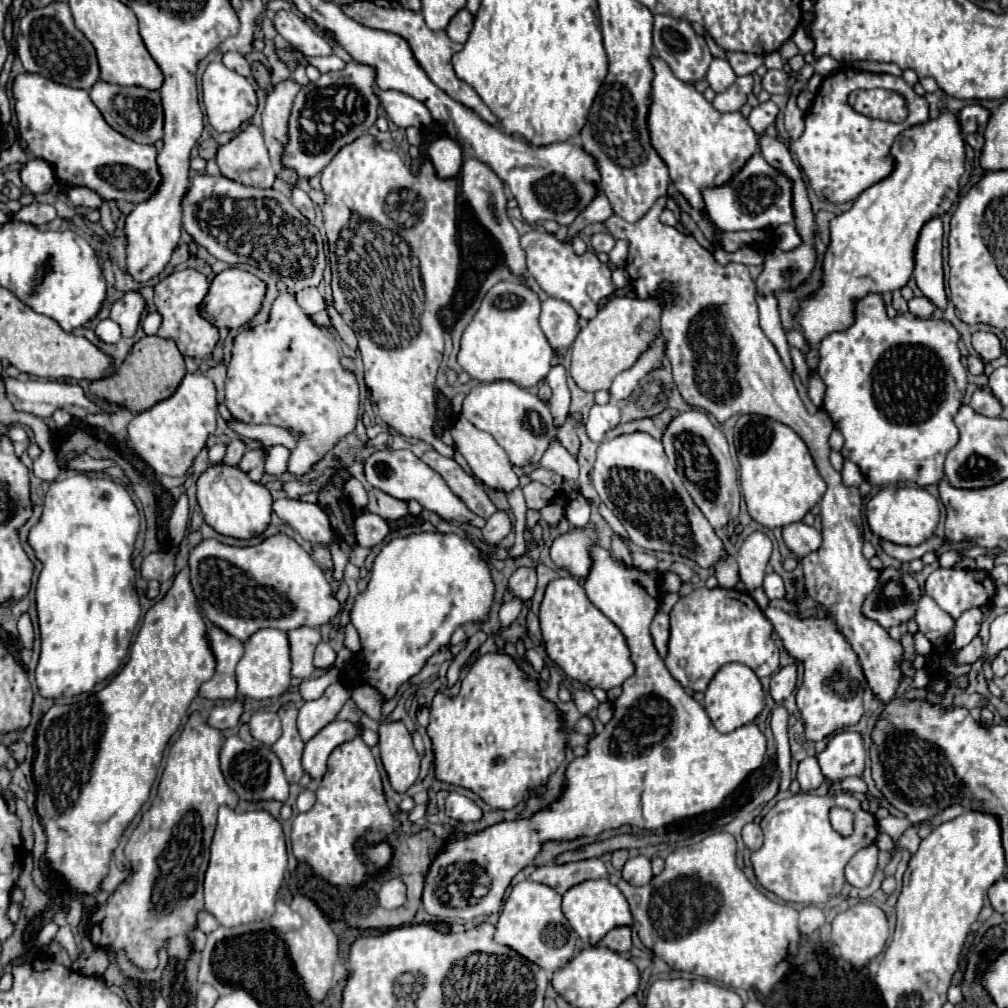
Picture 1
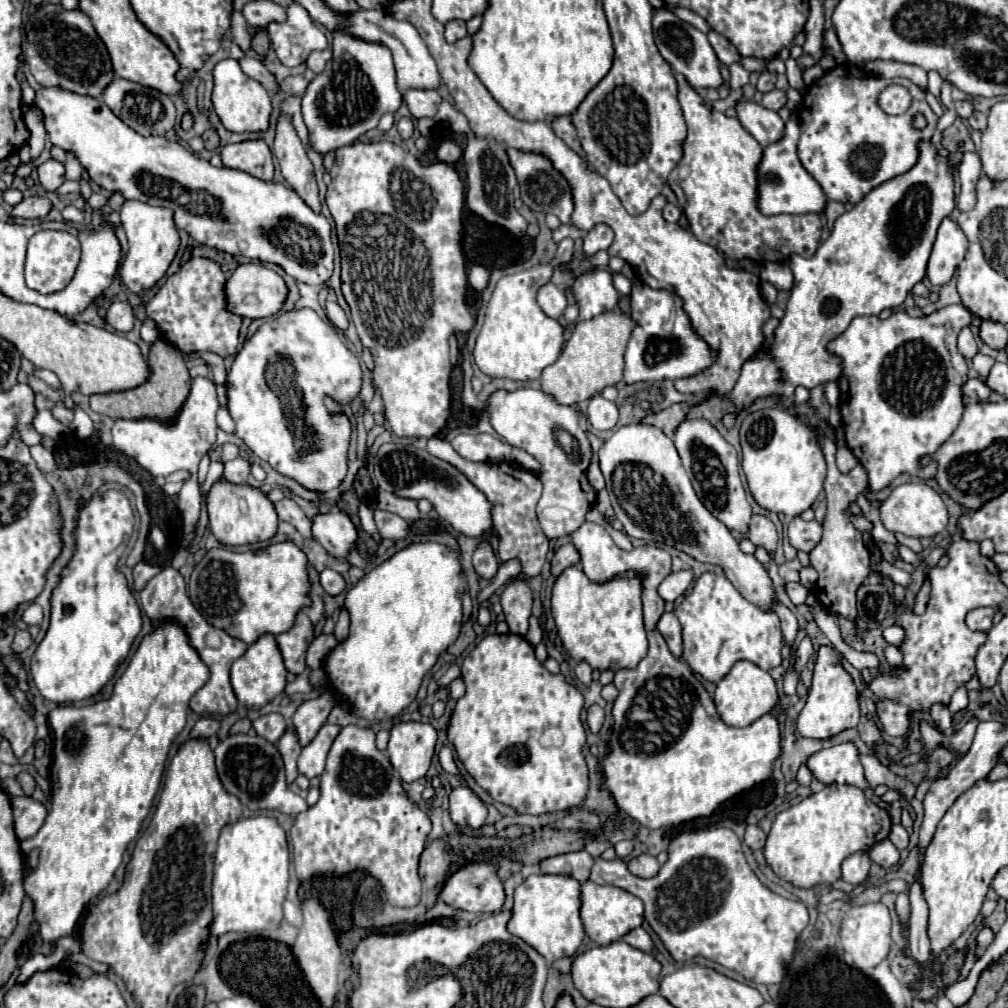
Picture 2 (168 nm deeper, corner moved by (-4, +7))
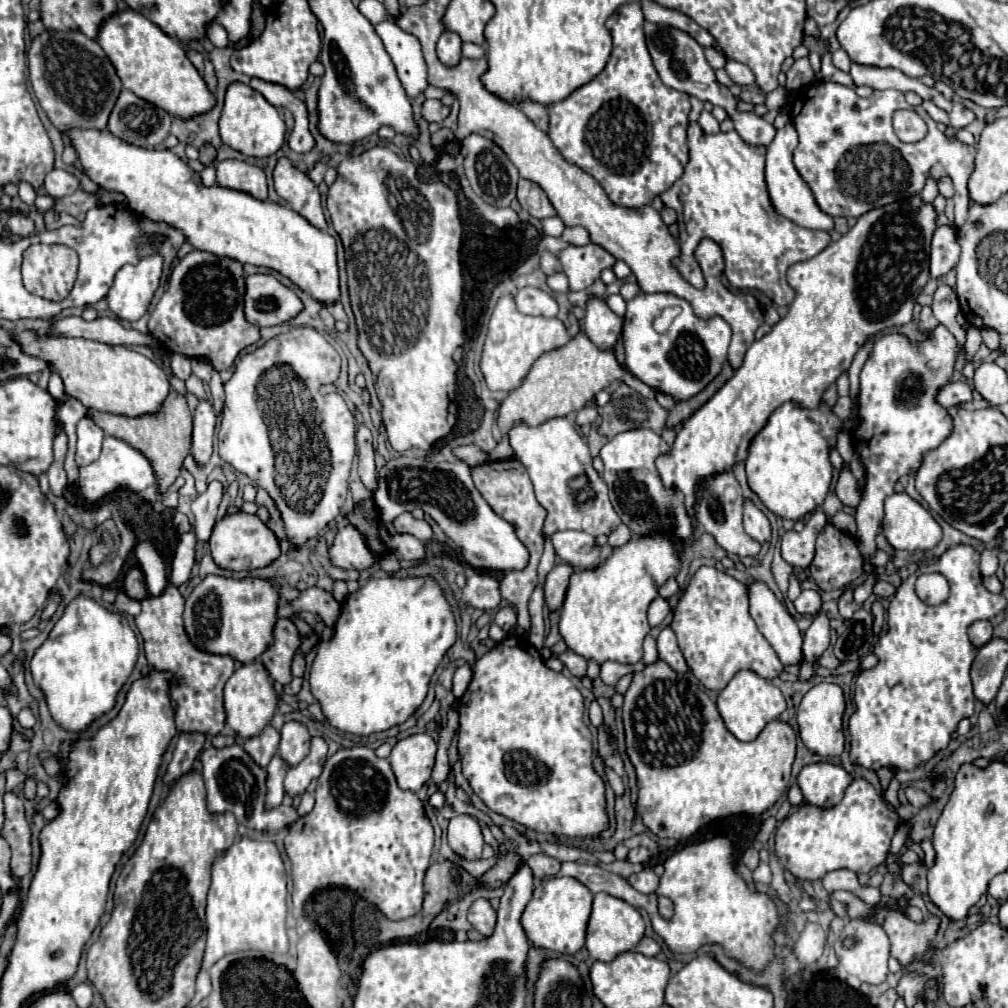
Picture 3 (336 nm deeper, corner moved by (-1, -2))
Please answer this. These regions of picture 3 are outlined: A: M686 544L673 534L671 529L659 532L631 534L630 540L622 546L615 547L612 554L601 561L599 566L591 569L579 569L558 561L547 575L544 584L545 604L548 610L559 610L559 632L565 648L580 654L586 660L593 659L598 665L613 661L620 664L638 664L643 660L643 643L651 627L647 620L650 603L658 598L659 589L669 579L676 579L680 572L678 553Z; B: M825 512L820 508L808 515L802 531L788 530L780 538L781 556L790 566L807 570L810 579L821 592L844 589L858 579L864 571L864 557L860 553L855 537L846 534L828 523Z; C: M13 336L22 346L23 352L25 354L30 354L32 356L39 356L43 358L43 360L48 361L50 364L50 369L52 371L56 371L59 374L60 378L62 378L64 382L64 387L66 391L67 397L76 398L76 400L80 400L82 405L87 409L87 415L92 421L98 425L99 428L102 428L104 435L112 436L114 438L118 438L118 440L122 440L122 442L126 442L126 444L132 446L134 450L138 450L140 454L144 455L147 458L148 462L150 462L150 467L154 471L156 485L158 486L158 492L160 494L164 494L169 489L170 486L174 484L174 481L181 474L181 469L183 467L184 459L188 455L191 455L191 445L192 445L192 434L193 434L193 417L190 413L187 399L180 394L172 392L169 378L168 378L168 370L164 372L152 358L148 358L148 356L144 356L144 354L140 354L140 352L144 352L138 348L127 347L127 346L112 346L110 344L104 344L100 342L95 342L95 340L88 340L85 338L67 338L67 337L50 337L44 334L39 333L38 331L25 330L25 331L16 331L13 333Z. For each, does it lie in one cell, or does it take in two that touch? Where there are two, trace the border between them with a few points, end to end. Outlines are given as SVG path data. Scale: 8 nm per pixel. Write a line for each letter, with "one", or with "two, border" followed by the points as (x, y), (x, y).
A: two, border (576, 568), (569, 577), (565, 597), (560, 609)
B: two, border (828, 523), (815, 538), (814, 554), (806, 569)
C: two, border (171, 391), (156, 414), (129, 417), (108, 411), (87, 409)

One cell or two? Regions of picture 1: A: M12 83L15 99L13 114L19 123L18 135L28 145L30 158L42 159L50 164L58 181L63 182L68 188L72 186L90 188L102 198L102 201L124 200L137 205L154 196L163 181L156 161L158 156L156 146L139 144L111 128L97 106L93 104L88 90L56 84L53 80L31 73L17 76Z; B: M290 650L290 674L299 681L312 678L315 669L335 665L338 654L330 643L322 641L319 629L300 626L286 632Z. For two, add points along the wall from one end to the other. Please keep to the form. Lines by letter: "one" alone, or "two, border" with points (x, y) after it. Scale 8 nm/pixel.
A: one
B: two, border (322, 641), (315, 647), (313, 652), (312, 663), (315, 668)

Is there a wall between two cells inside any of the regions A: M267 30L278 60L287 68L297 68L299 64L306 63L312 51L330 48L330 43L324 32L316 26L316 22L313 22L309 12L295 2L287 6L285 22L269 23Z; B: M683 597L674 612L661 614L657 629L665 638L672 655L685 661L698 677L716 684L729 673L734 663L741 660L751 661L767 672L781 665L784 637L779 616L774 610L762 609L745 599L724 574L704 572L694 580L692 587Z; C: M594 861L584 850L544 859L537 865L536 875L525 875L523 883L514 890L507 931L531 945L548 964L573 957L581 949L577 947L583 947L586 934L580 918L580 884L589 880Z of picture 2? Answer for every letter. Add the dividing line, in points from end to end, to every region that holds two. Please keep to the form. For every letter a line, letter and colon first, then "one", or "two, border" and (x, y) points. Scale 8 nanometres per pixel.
A: one
B: two, border (674, 611), (674, 615), (681, 627), (680, 657)
C: two, border (537, 872), (565, 874), (575, 878), (580, 883)

